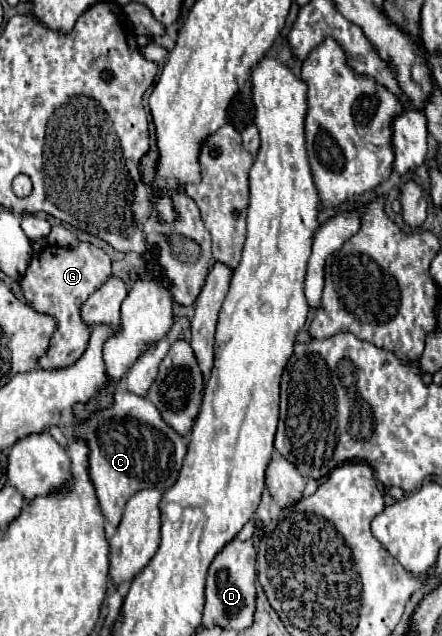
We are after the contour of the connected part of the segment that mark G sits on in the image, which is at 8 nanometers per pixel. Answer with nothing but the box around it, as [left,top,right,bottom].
[19,242,111,370]

